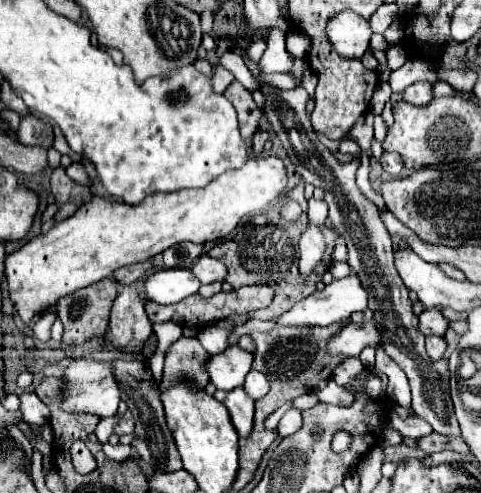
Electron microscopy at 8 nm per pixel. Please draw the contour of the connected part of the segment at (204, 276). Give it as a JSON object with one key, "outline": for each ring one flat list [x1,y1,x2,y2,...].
{"outline":[[200,256,194,264,192,264,192,268,190,268,196,276,198,276,198,280,202,282,202,284,210,284,210,282,224,282,224,278,226,278,226,266,220,262,220,260,216,260,216,258,210,258,210,256]]}

